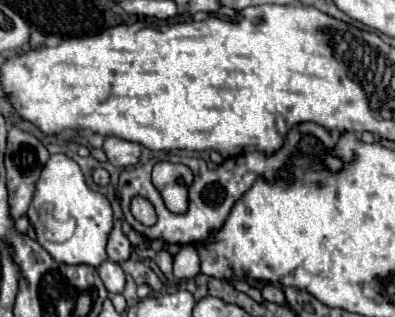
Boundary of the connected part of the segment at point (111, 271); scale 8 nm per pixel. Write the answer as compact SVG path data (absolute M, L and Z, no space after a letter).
M105 260L99 268L99 276L105 284L105 288L109 290L109 294L119 294L125 286L125 274L121 270L121 266L117 262L111 262L111 260Z

